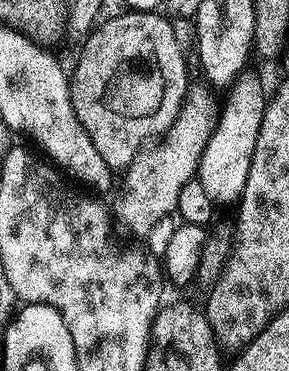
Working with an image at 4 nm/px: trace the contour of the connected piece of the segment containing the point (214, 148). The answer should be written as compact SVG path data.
M254 71L241 73L233 84L232 91L232 105L225 107L221 117L219 114L213 126L212 135L203 149L196 179L199 182L204 180L204 169L220 169L220 173L228 173L228 185L240 185L240 188L244 190L258 129L261 127L266 96L260 87L258 74Z

